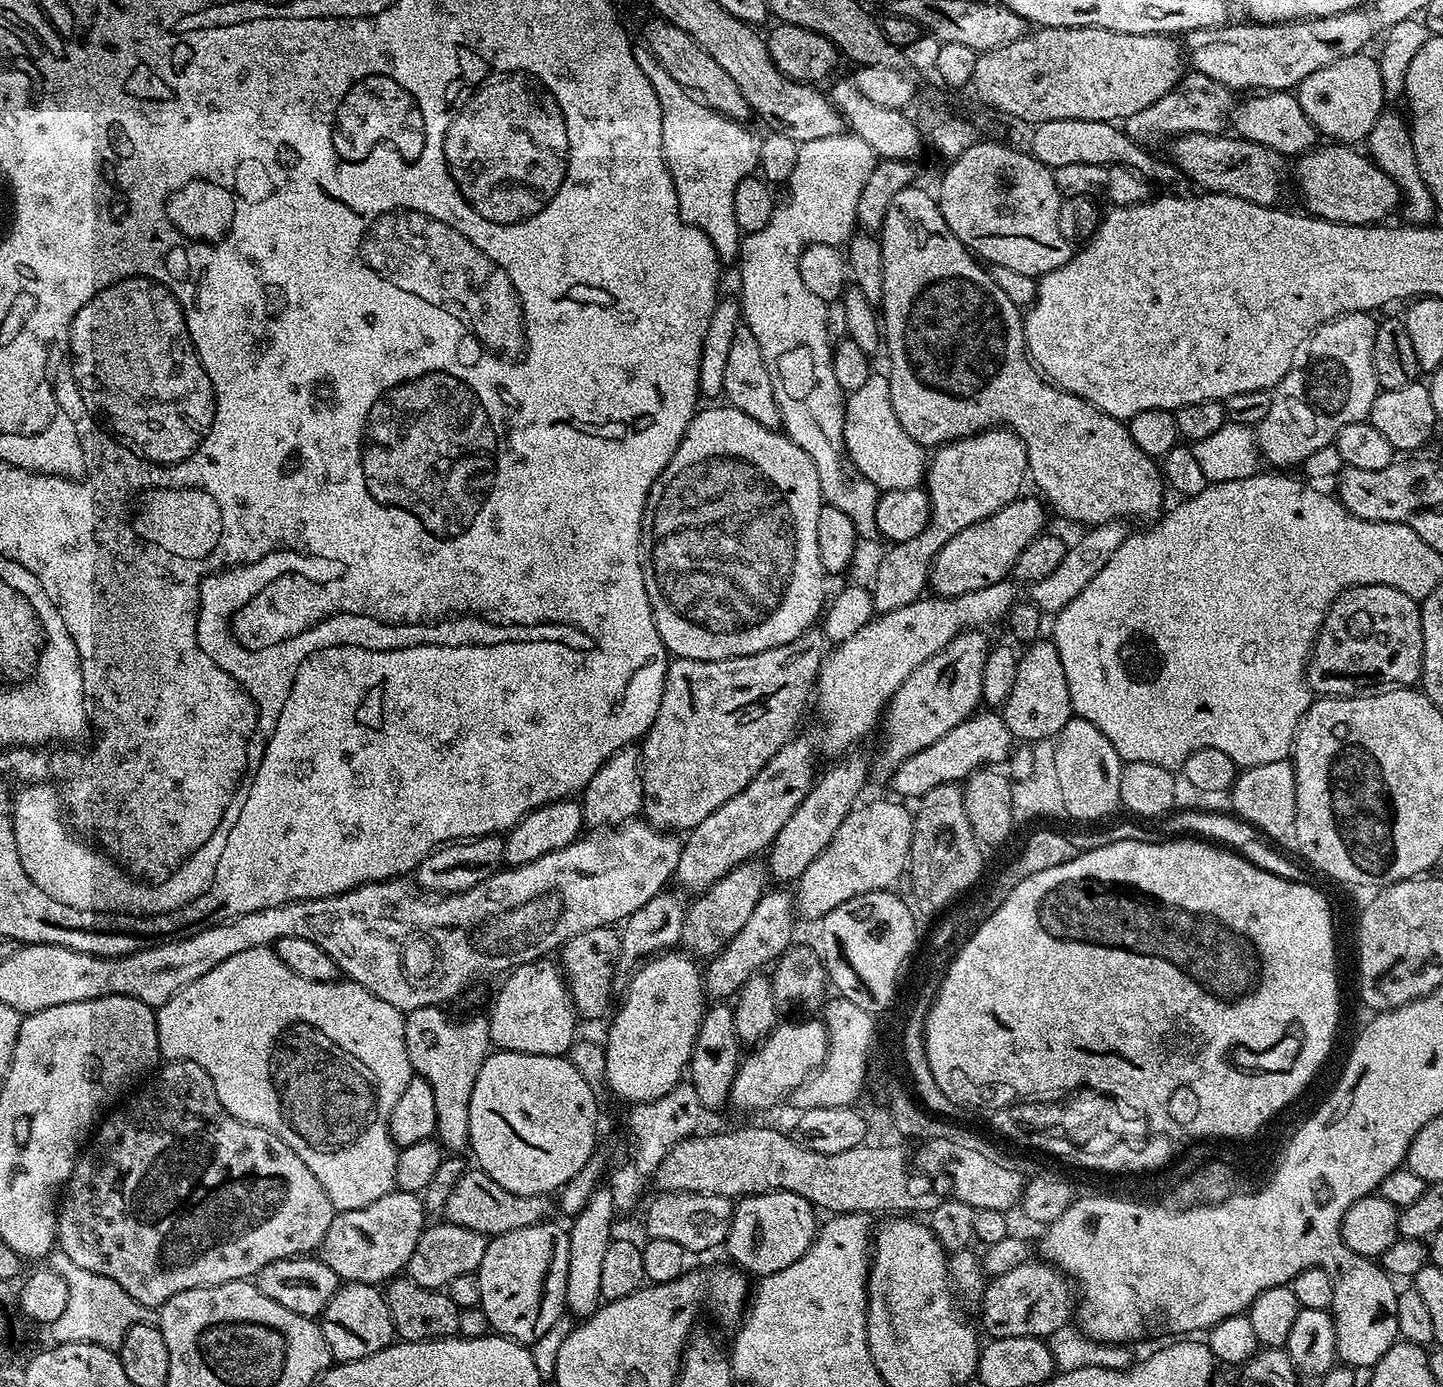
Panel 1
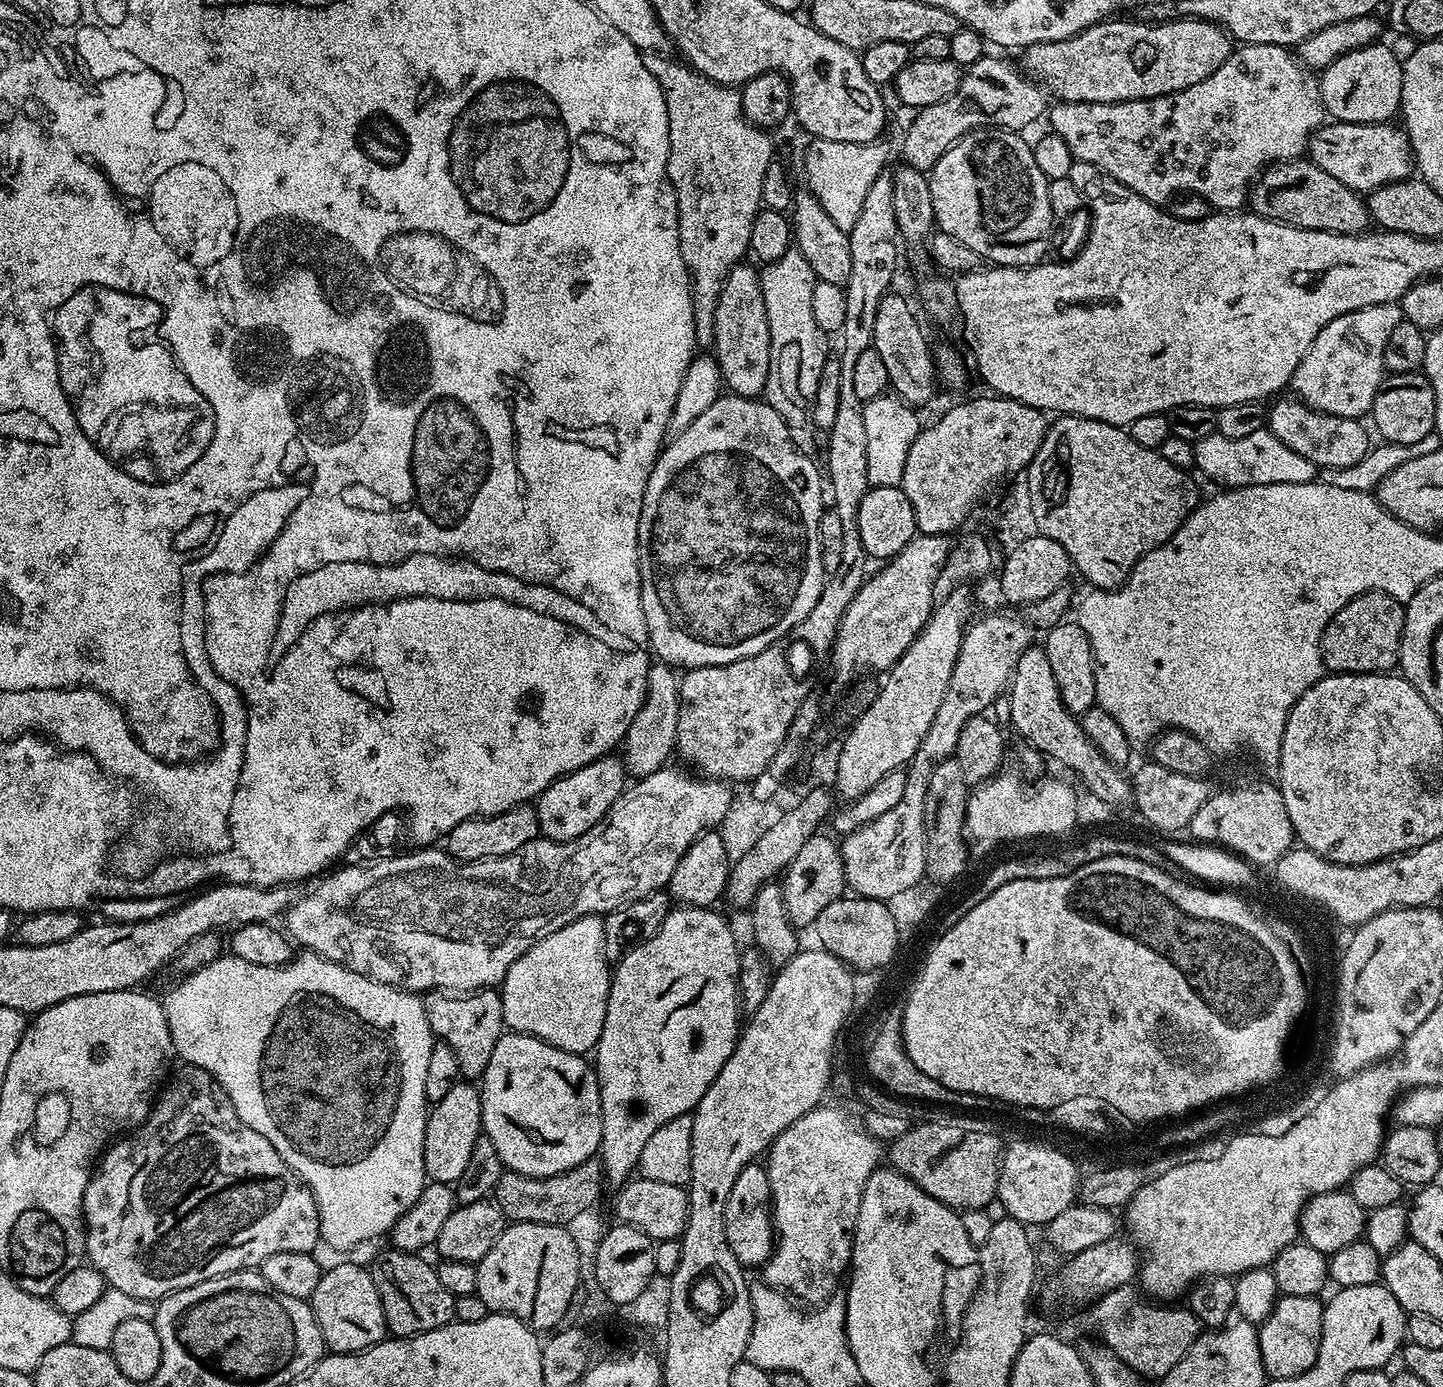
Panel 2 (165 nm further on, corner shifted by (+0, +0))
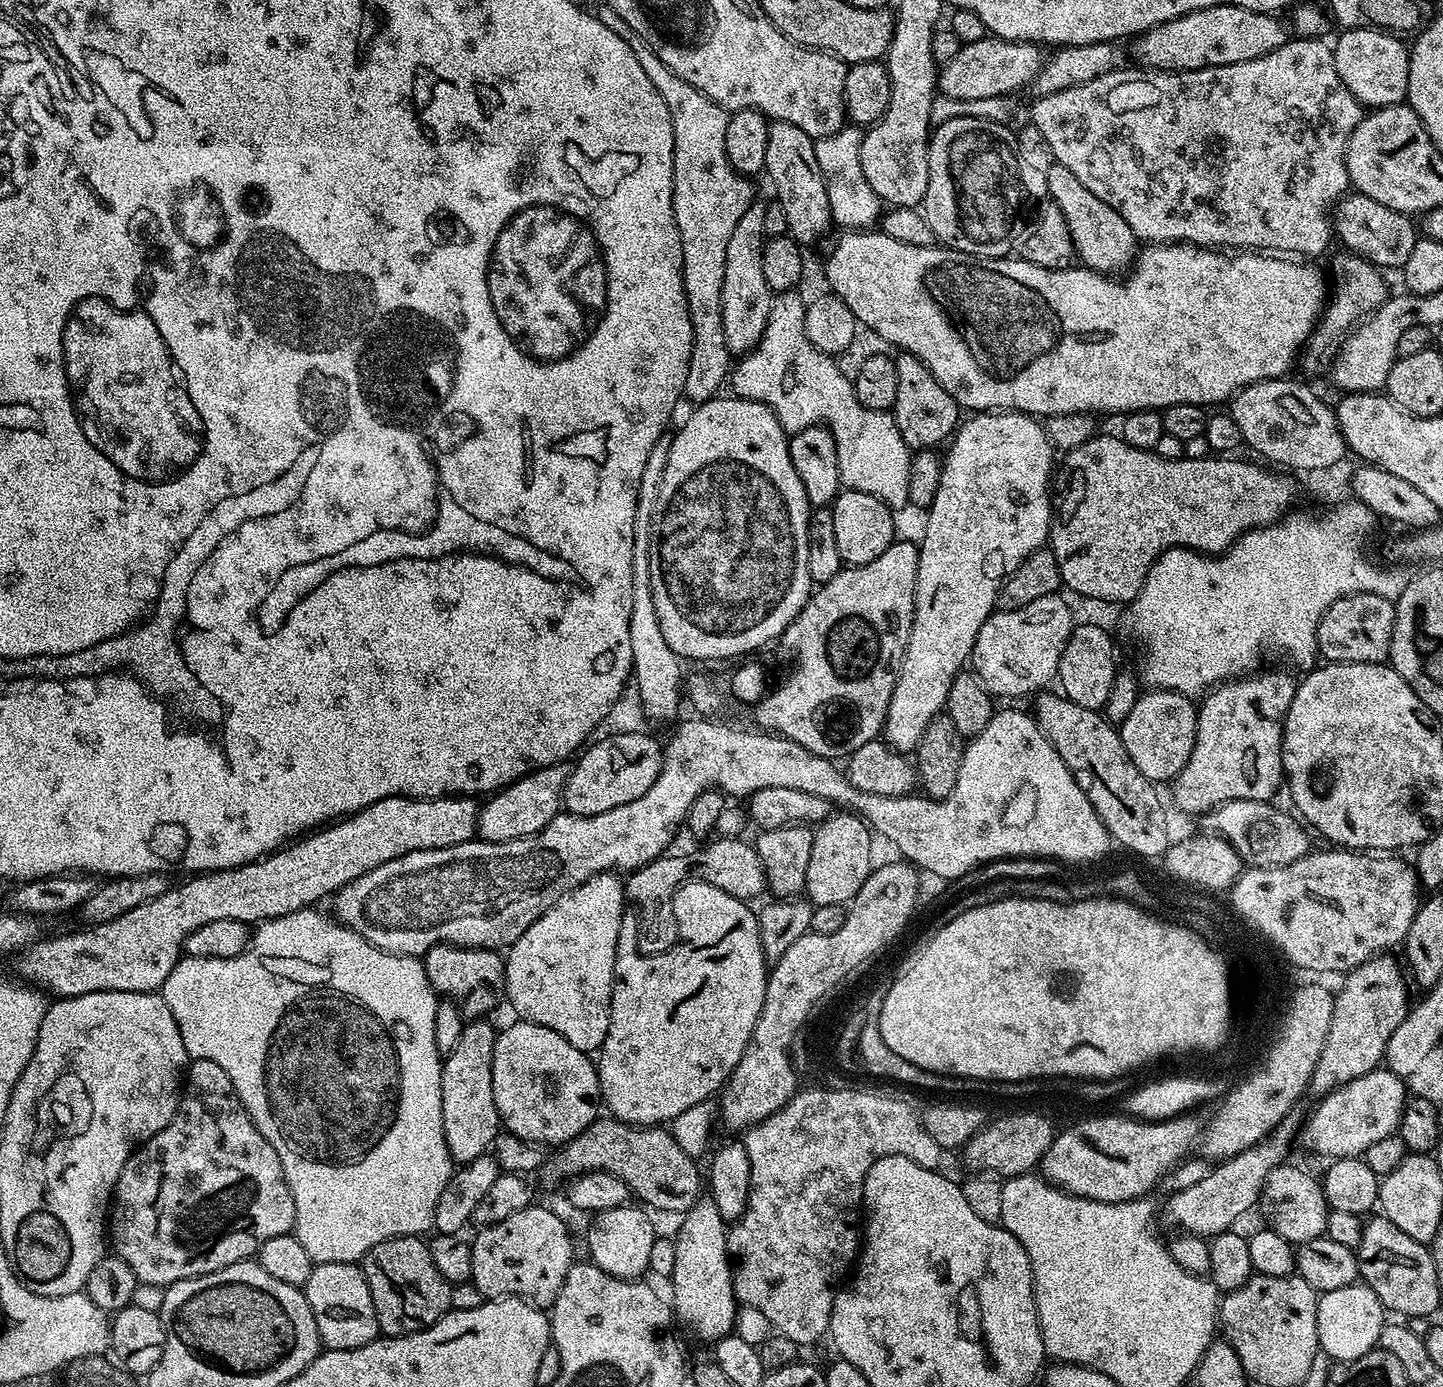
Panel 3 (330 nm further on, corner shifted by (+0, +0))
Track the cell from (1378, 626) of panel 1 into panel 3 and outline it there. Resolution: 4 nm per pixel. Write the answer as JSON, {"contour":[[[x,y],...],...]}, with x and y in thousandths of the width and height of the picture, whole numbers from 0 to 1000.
{"contour":[[[949,427],[936,428],[919,440],[912,458],[914,472],[927,479],[958,479],[963,475],[967,445],[965,433]]]}

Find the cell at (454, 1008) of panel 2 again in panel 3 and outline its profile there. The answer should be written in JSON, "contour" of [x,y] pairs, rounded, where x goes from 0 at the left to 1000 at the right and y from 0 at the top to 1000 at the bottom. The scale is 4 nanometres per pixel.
{"contour":[[[301,681],[293,690],[295,705],[299,712],[306,719],[313,721],[319,726],[319,730],[322,736],[332,735],[337,733],[337,730],[341,730],[346,725],[347,721],[350,720],[349,714],[349,693],[350,690],[346,686],[340,683],[319,683],[317,681]]]}

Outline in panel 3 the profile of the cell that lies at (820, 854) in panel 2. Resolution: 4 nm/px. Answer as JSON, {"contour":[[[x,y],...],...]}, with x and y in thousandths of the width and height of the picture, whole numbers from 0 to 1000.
{"contour":[[[582,584],[565,595],[563,603],[564,610],[561,612],[561,624],[559,627],[557,643],[566,655],[587,652],[597,642],[600,633],[604,630],[604,606],[606,601],[597,589],[588,584]]]}

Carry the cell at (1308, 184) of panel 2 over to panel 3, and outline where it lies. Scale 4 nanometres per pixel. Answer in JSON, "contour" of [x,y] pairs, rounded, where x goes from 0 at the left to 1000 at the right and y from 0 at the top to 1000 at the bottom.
{"contour":[[[942,140],[929,141],[922,154],[922,158],[925,172],[929,173],[931,178],[937,184],[943,185],[957,195],[972,194],[974,186],[977,186],[977,180],[980,180],[983,172],[982,162],[981,164],[974,154],[963,151],[963,149],[958,149],[958,146],[952,146],[952,143]]]}

